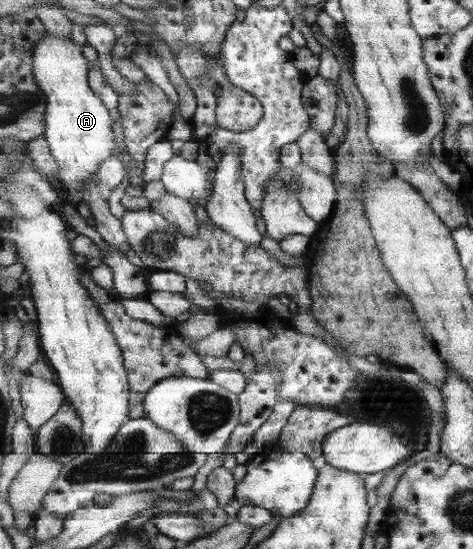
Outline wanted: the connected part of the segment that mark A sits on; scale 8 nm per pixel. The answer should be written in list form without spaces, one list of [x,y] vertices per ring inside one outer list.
[[[46,31],[46,36],[34,48],[34,73],[40,89],[44,90],[47,100],[46,134],[49,147],[57,164],[59,164],[59,180],[67,187],[69,195],[79,202],[84,196],[85,181],[93,179],[101,164],[115,154],[115,134],[113,134],[113,120],[109,109],[105,107],[102,98],[91,88],[91,63],[83,56],[81,46],[71,38],[59,38]]]

